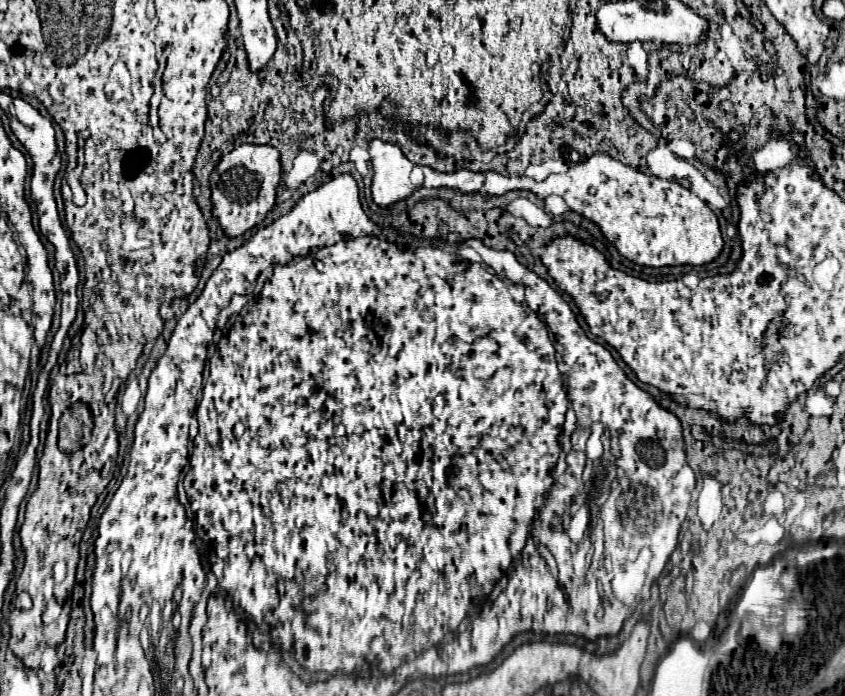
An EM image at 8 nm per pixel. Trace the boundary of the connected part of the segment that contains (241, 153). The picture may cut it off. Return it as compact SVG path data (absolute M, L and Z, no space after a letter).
M243 143L231 153L223 155L215 165L209 185L211 185L211 203L213 217L227 237L241 237L251 227L265 221L267 213L275 205L275 189L281 177L279 151L271 145L249 145Z

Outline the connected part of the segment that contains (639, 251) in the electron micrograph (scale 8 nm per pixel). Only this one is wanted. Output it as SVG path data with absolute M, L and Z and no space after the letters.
M603 153L587 161L579 161L577 157L575 161L569 159L569 171L565 175L549 175L543 183L529 177L501 177L493 171L473 173L461 169L455 173L439 173L425 167L425 187L449 187L461 193L487 193L491 197L499 197L507 191L531 191L539 199L559 195L571 211L593 221L625 259L643 267L705 265L715 261L725 245L717 215L705 201L677 181L645 175Z

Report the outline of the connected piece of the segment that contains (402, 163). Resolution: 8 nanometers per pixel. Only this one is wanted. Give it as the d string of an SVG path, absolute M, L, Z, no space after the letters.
M373 139L369 143L369 155L373 165L371 197L375 205L387 209L397 201L407 199L415 191L409 179L413 163L397 145Z

